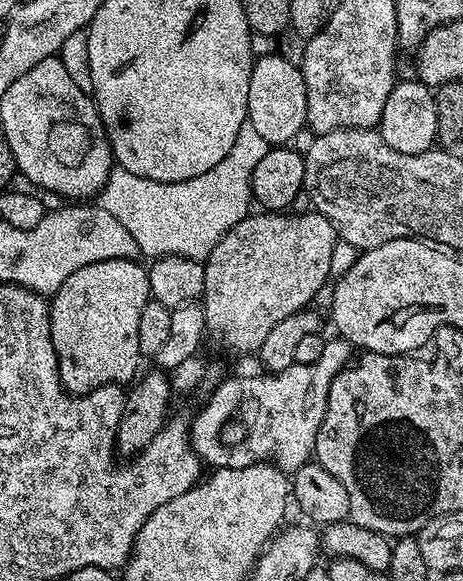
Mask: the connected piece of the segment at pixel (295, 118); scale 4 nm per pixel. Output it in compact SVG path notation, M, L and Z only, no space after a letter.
M265 55L254 62L248 85L248 122L270 146L288 144L301 129L305 129L307 97L306 83L300 68L279 56Z

